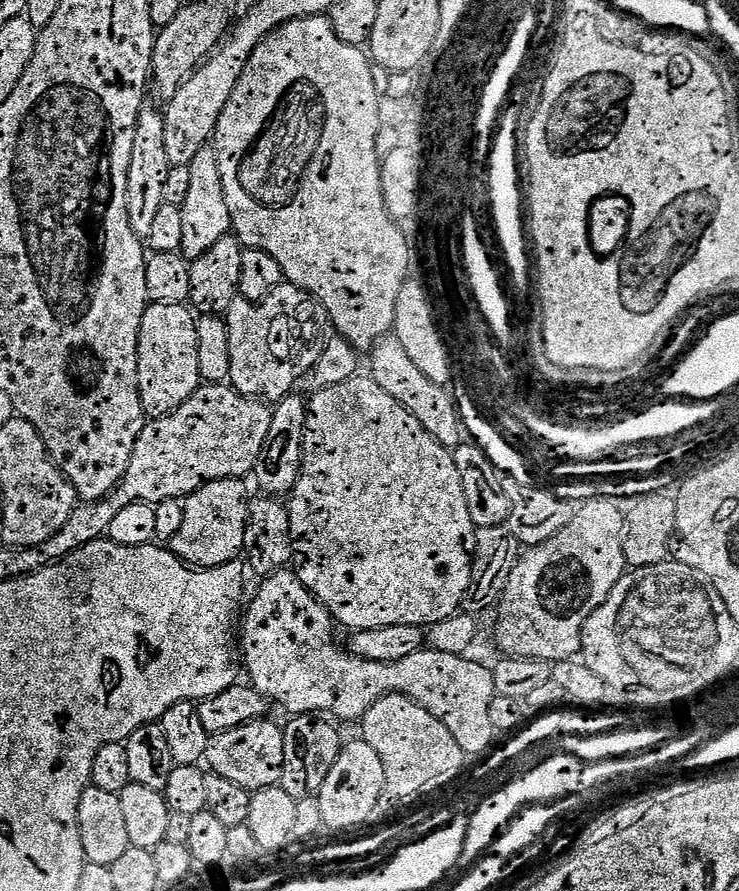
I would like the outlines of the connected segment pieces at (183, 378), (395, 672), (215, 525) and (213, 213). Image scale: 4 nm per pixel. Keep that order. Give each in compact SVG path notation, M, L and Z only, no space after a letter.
M149 303L145 308L140 327L140 345L136 347L136 367L140 400L149 417L169 416L201 387L199 346L197 317L184 304Z
M281 570L273 572L267 577L268 580L256 592L256 597L247 605L246 611L242 616L242 628L244 624L244 660L242 656L242 664L248 667L248 676L252 687L256 688L264 697L274 705L281 704L288 712L329 712L332 716L337 716L340 720L359 721L366 714L366 710L374 703L378 702L383 696L389 694L399 694L408 696L414 702L418 702L426 710L430 710L430 714L434 714L434 718L438 718L438 722L442 722L442 726L446 726L446 730L450 730L450 734L454 734L454 742L460 744L460 736L472 736L472 732L484 732L484 736L489 736L491 739L497 737L498 732L491 728L488 719L488 701L492 694L492 686L495 684L493 673L488 668L484 669L482 665L475 664L474 661L468 660L467 655L455 656L454 654L446 654L445 652L434 652L431 650L421 650L410 654L410 658L402 658L402 662L370 662L355 656L353 652L348 651L347 647L336 645L336 636L332 633L334 629L334 621L331 612L313 596L312 591L301 582L299 575L292 570Z
M239 479L215 480L209 484L203 484L196 492L191 492L183 501L184 517L180 520L180 529L176 537L170 541L170 547L177 556L186 564L193 565L201 570L206 568L221 568L223 564L231 564L237 559L236 556L245 551L244 531L248 525L248 507L244 488Z
M215 147L204 148L196 155L187 169L189 192L182 205L182 252L189 261L195 262L207 257L208 252L224 235L232 232L232 215L226 202L222 186L220 163L216 157Z

